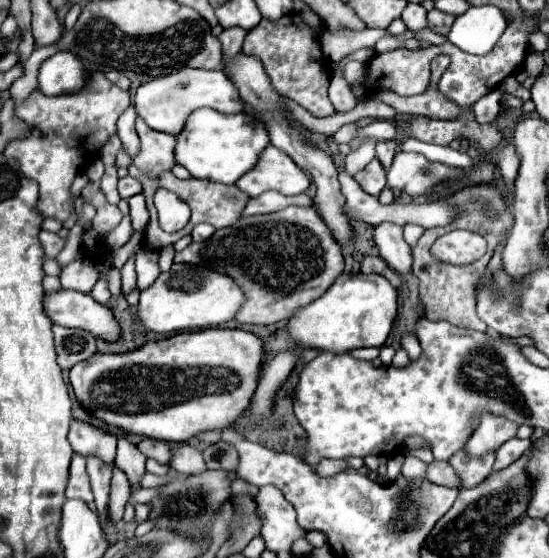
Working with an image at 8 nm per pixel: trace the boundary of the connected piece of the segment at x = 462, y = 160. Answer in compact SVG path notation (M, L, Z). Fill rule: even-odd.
M406 139L402 145L400 145L402 151L416 151L416 153L422 153L426 155L430 161L438 161L438 163L444 163L448 167L458 167L458 169L472 169L474 165L474 159L468 155L468 153L462 153L462 151L454 151L450 147L436 147L436 145L428 145L428 143L422 143L418 139Z

